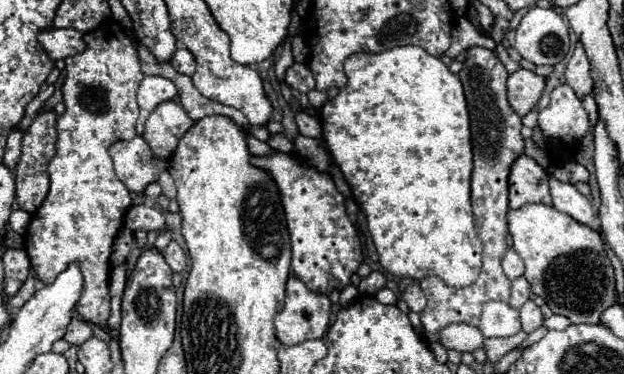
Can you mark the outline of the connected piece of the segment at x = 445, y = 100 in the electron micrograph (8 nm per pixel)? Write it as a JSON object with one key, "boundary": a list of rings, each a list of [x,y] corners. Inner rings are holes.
{"boundary":[[[397,46],[391,50],[385,50],[381,54],[369,54],[369,52],[359,52],[353,54],[345,60],[345,76],[347,76],[347,86],[329,102],[323,104],[321,108],[321,124],[323,124],[323,138],[327,142],[327,148],[341,168],[345,180],[349,182],[353,196],[361,210],[367,216],[367,226],[373,236],[379,262],[381,266],[399,276],[399,278],[411,278],[411,280],[423,280],[427,276],[437,276],[441,278],[447,286],[453,288],[463,288],[471,286],[477,276],[481,274],[481,252],[483,252],[483,242],[477,236],[475,224],[473,224],[473,212],[471,212],[471,172],[473,172],[473,150],[471,150],[471,117],[467,112],[467,102],[463,96],[463,86],[455,74],[449,72],[449,68],[435,56],[427,54],[419,46]]]}

